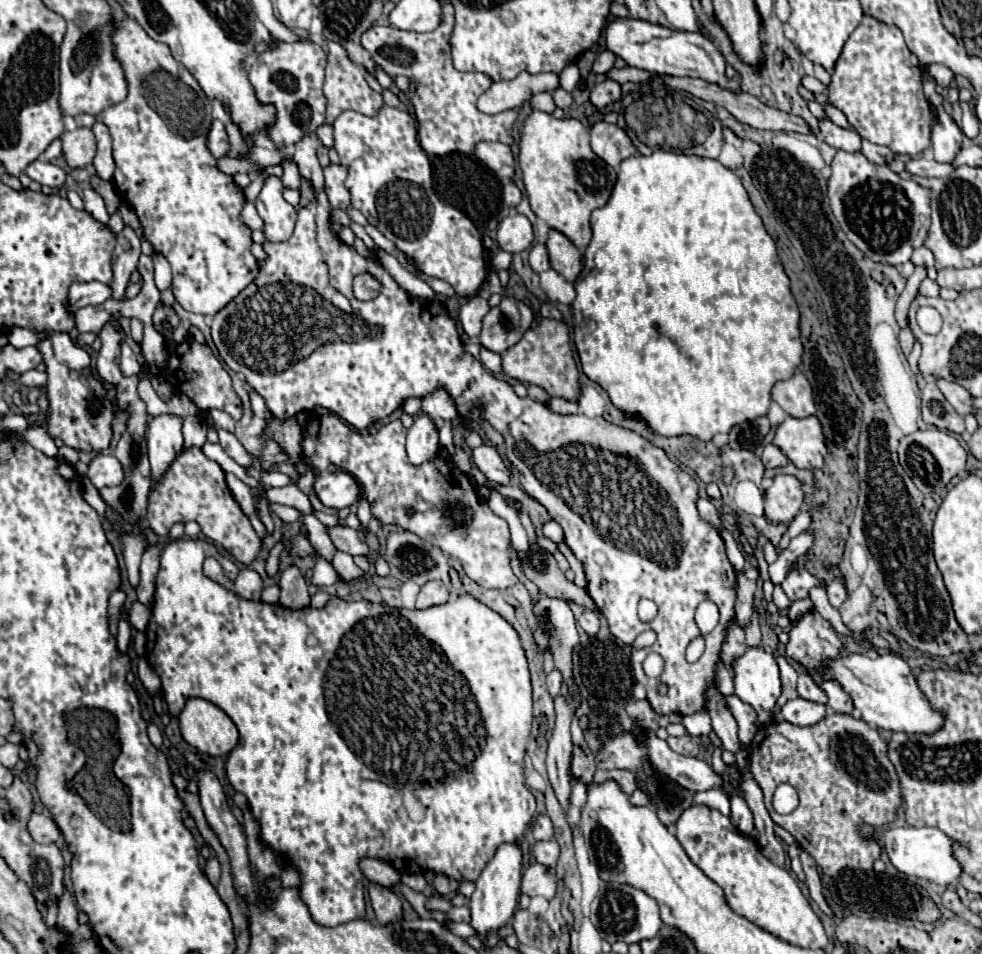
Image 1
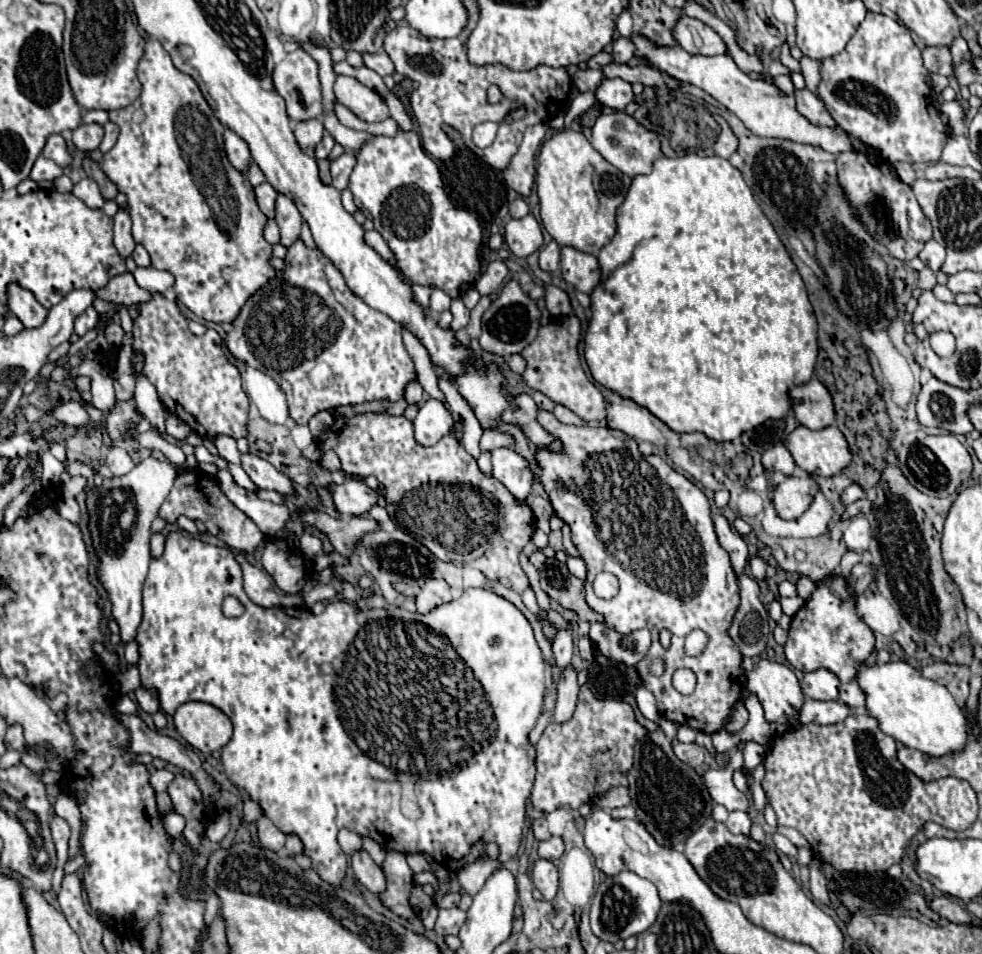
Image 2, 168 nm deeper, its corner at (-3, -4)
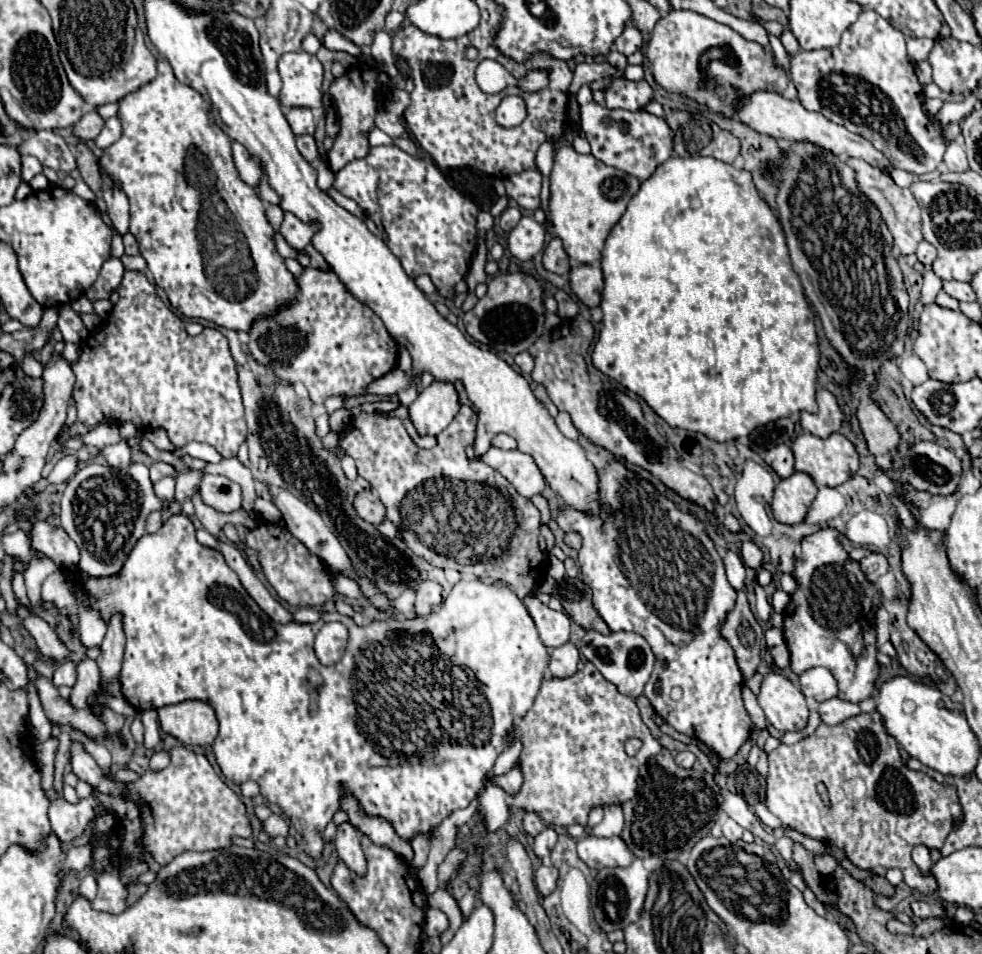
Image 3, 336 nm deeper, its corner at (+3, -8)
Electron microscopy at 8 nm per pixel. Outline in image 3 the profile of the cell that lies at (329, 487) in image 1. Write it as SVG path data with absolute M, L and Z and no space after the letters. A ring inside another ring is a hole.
M362 491L354 497L354 511L358 511L358 517L378 525L384 521L384 505L378 499L378 495L374 495L372 491Z

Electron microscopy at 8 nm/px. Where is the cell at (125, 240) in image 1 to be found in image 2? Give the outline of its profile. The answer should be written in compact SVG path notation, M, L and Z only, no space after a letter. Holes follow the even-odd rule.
M120 207L114 215L114 247L118 253L126 259L134 251L134 239L132 239L132 221L126 207Z

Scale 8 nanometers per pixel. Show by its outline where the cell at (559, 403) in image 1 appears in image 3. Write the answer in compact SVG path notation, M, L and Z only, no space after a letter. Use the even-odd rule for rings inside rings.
M558 415L556 417L556 425L558 425L558 429L568 437L568 439L578 439L580 437L580 433L578 433L578 429L572 425L572 421L570 421L570 417L568 415Z

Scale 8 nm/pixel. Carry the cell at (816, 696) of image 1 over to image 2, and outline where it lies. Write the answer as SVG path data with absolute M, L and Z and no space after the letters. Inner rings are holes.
M816 669L804 675L802 679L802 691L806 697L810 699L818 699L818 701L832 701L838 699L838 689L840 689L840 679L836 677L836 673L832 673L830 669Z

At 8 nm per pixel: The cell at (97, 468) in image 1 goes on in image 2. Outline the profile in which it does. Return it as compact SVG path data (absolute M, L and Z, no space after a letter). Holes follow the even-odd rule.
M112 447L106 455L106 463L114 475L126 475L134 467L134 461L124 447Z

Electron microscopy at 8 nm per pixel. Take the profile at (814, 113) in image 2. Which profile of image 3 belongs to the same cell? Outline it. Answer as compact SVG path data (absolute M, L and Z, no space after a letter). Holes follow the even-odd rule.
M670 11L656 23L650 35L646 63L656 83L660 83L664 89L704 103L714 113L724 117L734 115L736 93L748 95L768 89L780 93L786 99L798 101L794 83L790 83L784 69L774 65L772 55L764 53L762 45L746 41L730 27L694 11Z

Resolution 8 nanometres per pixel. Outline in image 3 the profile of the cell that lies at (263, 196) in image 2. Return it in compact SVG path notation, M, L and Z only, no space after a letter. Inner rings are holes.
M270 205L270 207L266 209L266 217L268 217L268 223L272 225L272 229L274 229L274 231L278 231L278 229L280 229L280 223L282 223L282 215L284 215L284 211L282 211L278 205Z

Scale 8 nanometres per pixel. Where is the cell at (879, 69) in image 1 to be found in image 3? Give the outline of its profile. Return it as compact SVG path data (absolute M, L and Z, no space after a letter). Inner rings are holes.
M862 11L838 47L800 51L790 57L792 83L808 111L826 115L832 123L868 139L898 169L914 175L930 173L942 161L946 139L922 111L924 91L906 53L906 37L876 11Z

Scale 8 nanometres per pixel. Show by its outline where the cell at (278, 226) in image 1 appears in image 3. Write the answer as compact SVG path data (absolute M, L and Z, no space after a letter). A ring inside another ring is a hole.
M284 213L280 233L282 233L282 237L286 239L286 243L290 247L294 247L296 251L302 251L310 243L310 239L316 233L316 229L318 229L316 223L302 223L296 215Z

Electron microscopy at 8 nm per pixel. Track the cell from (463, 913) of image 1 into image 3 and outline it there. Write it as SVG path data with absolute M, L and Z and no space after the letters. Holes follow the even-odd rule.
M428 909L426 911L426 923L424 923L424 931L428 933L428 937L438 937L448 929L448 917L440 911L440 909Z

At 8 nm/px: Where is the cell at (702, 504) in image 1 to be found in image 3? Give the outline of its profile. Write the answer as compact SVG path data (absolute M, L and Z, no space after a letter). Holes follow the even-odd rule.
M726 549L726 553L724 553L724 567L726 567L726 575L728 575L730 585L734 589L744 589L744 563L738 557L736 551Z

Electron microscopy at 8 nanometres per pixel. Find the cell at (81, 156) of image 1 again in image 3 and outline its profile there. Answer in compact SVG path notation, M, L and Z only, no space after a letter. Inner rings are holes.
M90 111L86 113L76 125L74 125L74 135L80 139L80 141L90 141L90 139L96 139L100 129L104 127L104 119L96 113L96 111Z

